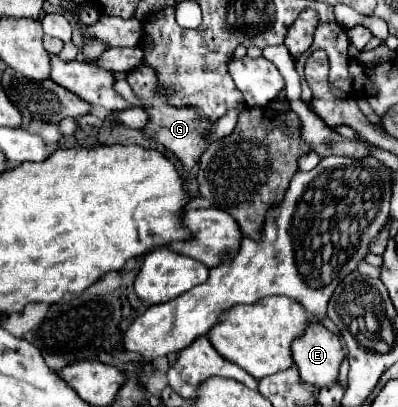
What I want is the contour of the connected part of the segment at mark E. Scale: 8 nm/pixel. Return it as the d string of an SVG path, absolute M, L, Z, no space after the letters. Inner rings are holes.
M311 320L299 340L291 344L291 352L301 380L313 384L315 388L337 382L339 366L345 356L343 344L321 322Z

